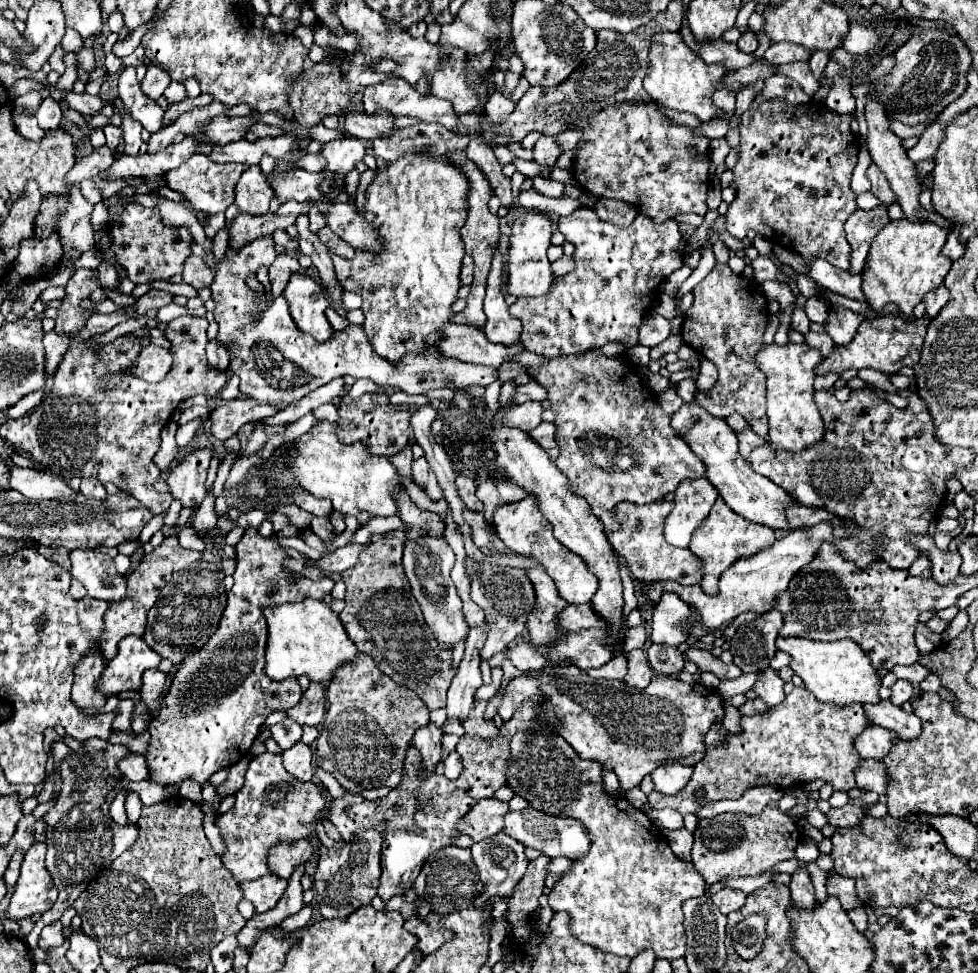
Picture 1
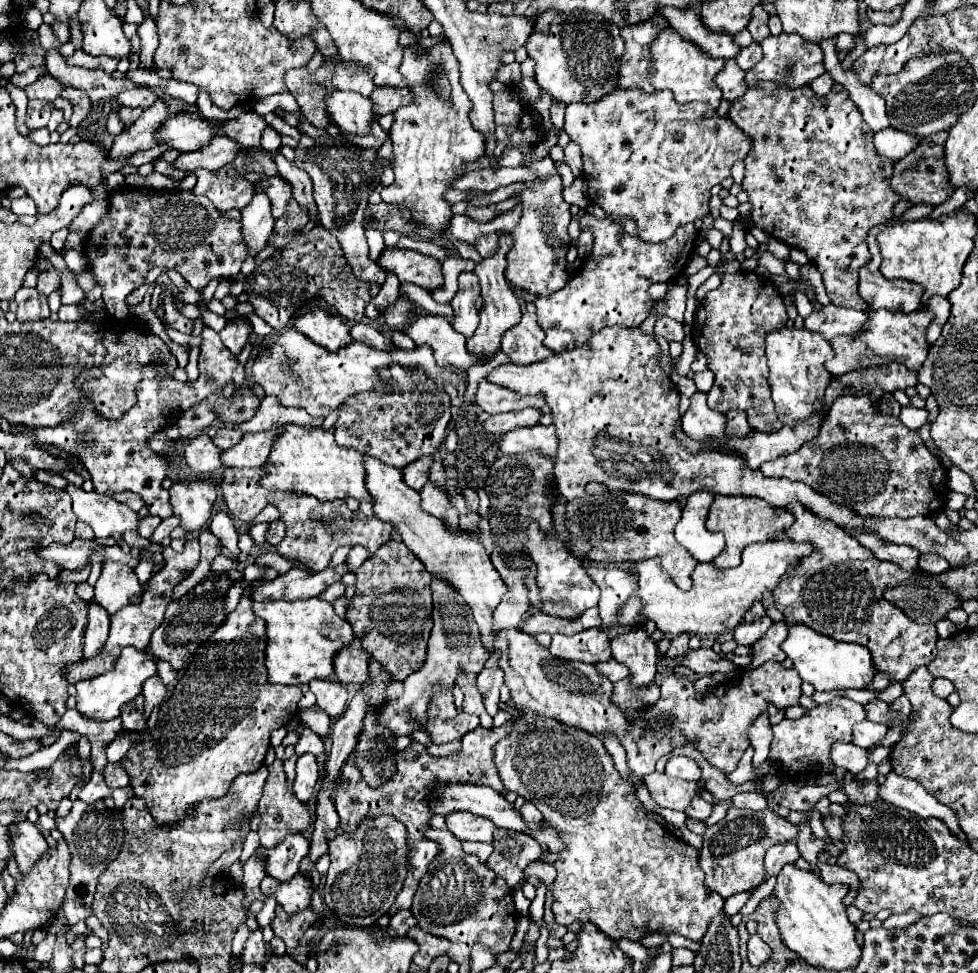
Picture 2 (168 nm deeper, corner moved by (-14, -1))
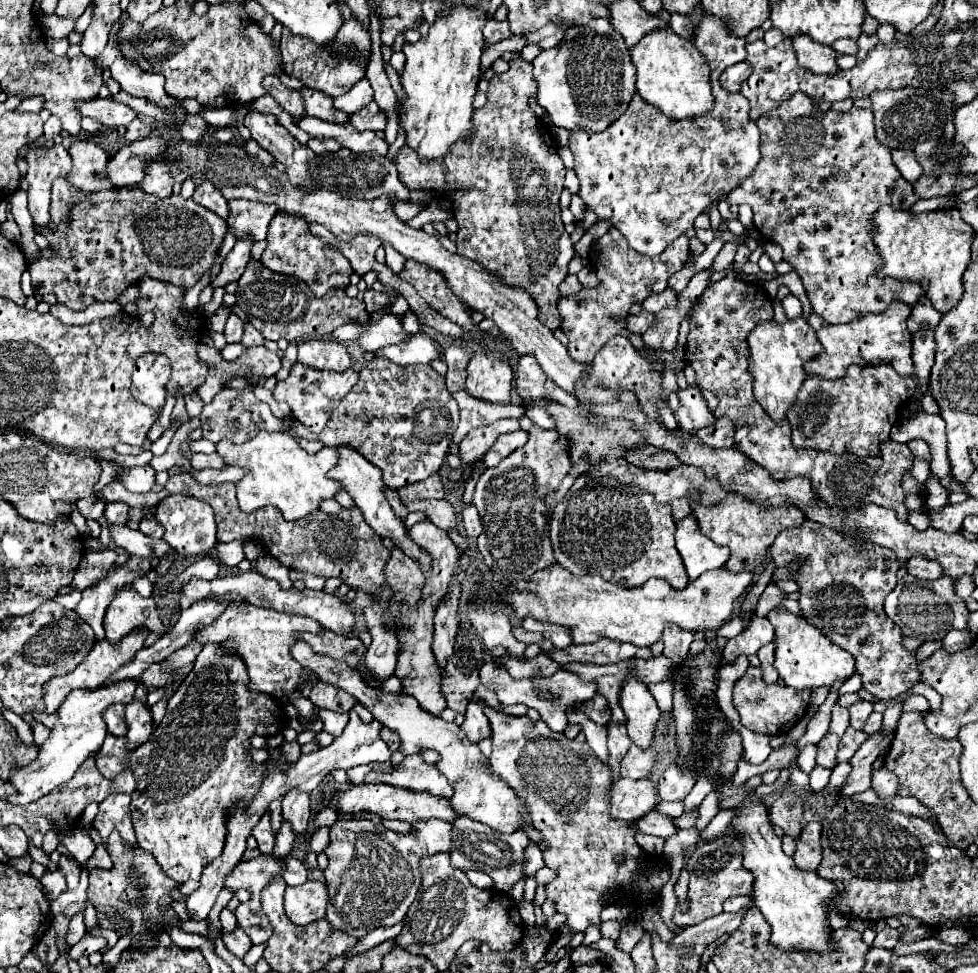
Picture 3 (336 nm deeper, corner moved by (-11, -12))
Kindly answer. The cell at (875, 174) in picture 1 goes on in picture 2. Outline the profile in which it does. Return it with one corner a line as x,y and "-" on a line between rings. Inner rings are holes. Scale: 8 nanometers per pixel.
924,141
916,147
914,153
904,157
894,165
894,177
892,177
892,189
900,193
902,199
918,203
930,203
940,205
944,203
952,193
948,191
948,169
944,163
944,145
936,145
930,141

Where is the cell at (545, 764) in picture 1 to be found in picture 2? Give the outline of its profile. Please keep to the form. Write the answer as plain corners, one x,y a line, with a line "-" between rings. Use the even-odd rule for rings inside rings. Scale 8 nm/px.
520,715
512,721
512,733
496,743
494,763
504,789
534,803
542,813
542,821
554,827
562,837
564,849
554,861
558,875
552,889
552,913
556,923
570,925
574,921
592,921
608,937
630,941
658,931
680,933
692,941
704,937
708,919
720,913
724,899
704,887
698,851
646,817
634,789
616,771
600,737
576,731
576,727
564,727
564,723
556,723
556,719

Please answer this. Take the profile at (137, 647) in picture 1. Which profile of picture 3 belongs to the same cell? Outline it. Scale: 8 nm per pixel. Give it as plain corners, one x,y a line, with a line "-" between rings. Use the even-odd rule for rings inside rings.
127,678
127,680
117,680
107,686
99,686
95,690
73,690
67,700
59,706
59,720
51,730
51,736
47,742
39,748
39,756
33,764
25,768
15,768
11,772
9,782
17,788
17,796
9,796
9,802
13,804
29,804
33,800
39,800
41,796
49,794
53,788
61,786
63,782
71,780
73,774
77,772
79,764
91,756
97,748
101,748
105,736
107,736
107,724
103,720
103,712
115,704
129,704
133,700
133,694
137,690
137,682

